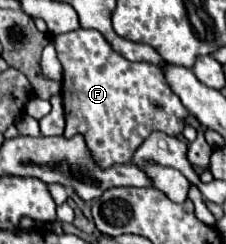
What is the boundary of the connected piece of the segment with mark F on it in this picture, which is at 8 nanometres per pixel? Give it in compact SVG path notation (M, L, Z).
M75 29L63 35L53 37L53 45L57 49L59 61L63 65L63 107L65 107L65 137L73 137L75 133L83 133L87 147L91 149L95 161L105 169L117 163L131 163L133 153L139 145L149 137L151 131L163 131L167 135L181 135L187 109L179 101L179 97L169 89L161 69L153 63L145 61L127 61L121 53L117 53L107 39L95 29Z

